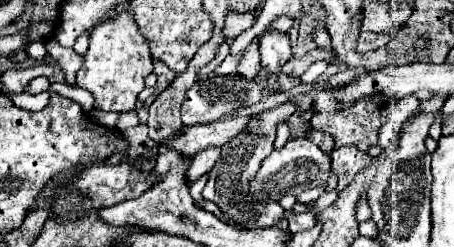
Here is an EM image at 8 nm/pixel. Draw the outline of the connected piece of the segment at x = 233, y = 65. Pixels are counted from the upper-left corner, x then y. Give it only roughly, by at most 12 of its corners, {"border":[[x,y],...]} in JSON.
{"border":[[228,55],[215,69],[216,75],[227,76],[233,73],[242,58]]}

